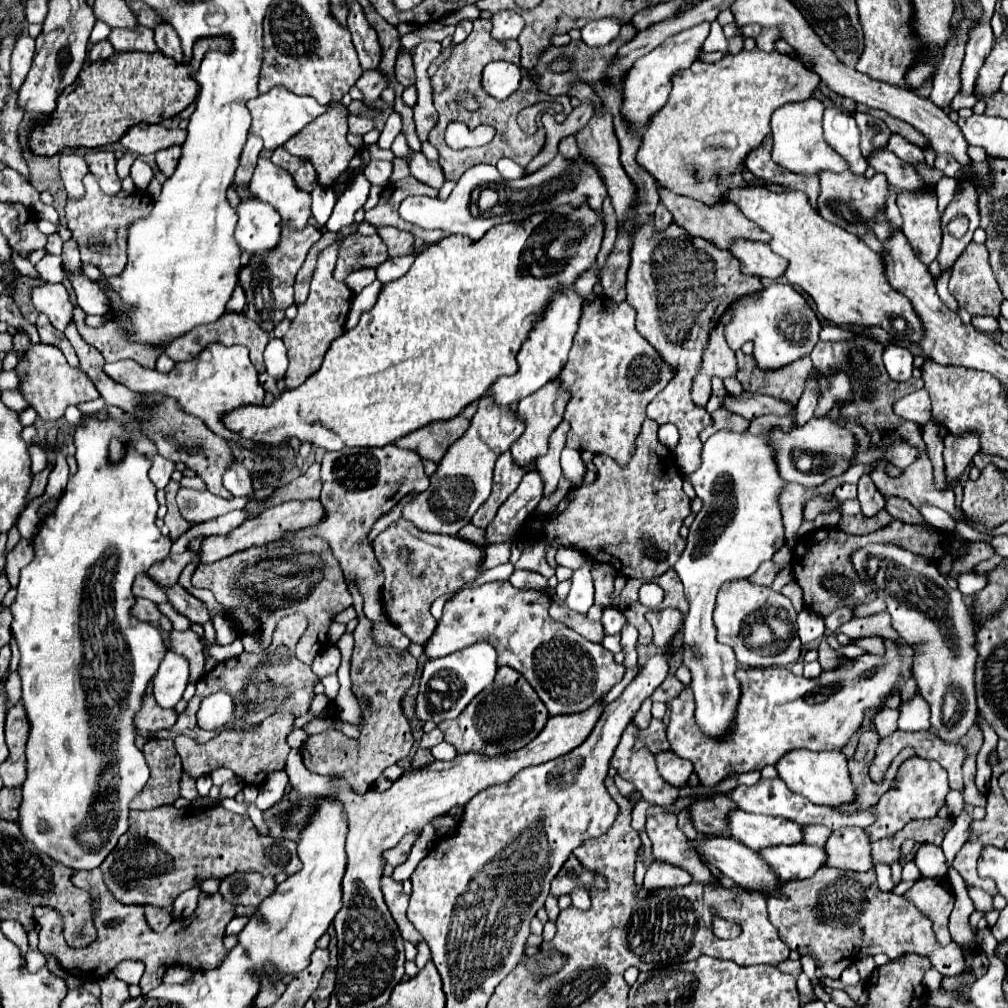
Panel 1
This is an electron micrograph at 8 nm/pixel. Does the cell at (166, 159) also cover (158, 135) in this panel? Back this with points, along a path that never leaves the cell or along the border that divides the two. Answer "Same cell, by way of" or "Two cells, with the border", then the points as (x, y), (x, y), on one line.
Two cells, with the border (155, 155), (156, 152), (159, 152), (160, 150), (166, 150), (166, 148), (170, 148), (170, 146), (181, 147)

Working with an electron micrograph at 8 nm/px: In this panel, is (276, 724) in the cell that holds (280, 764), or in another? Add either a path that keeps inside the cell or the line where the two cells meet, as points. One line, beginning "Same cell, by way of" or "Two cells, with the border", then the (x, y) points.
Same cell, by way of (280, 744)

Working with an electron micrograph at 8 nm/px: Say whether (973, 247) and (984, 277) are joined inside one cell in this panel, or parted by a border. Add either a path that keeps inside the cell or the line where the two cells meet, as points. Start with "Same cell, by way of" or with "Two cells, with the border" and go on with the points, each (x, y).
Same cell, by way of (980, 262)

